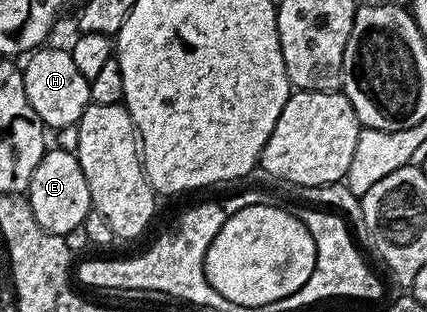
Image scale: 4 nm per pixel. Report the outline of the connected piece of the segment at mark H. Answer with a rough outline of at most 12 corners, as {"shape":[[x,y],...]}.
{"shape":[[65,48],[25,58],[28,103],[43,126],[78,124],[90,82]]}

